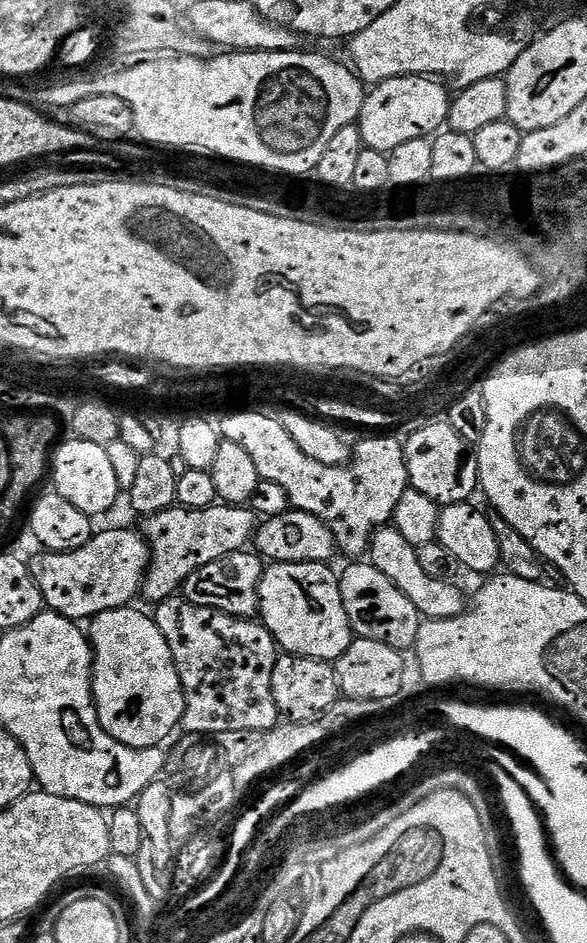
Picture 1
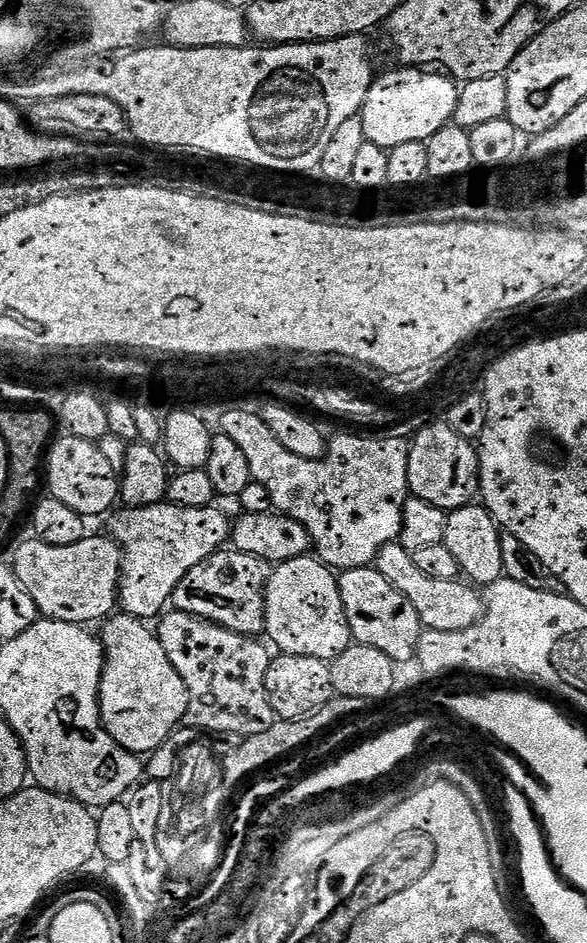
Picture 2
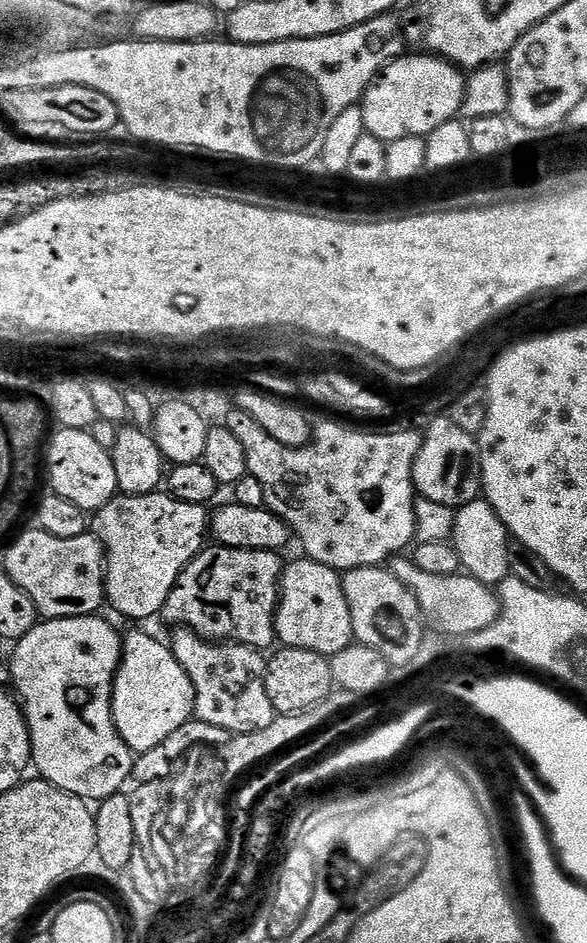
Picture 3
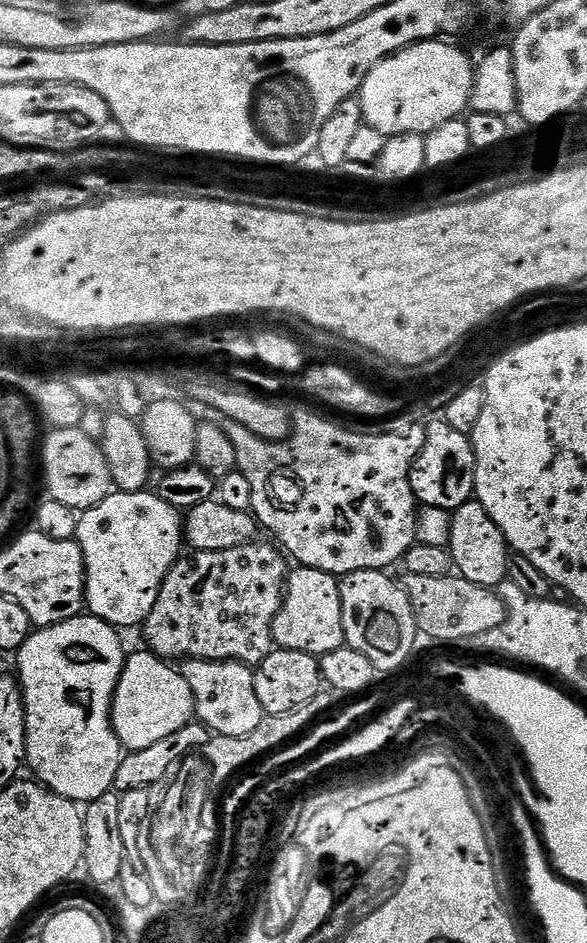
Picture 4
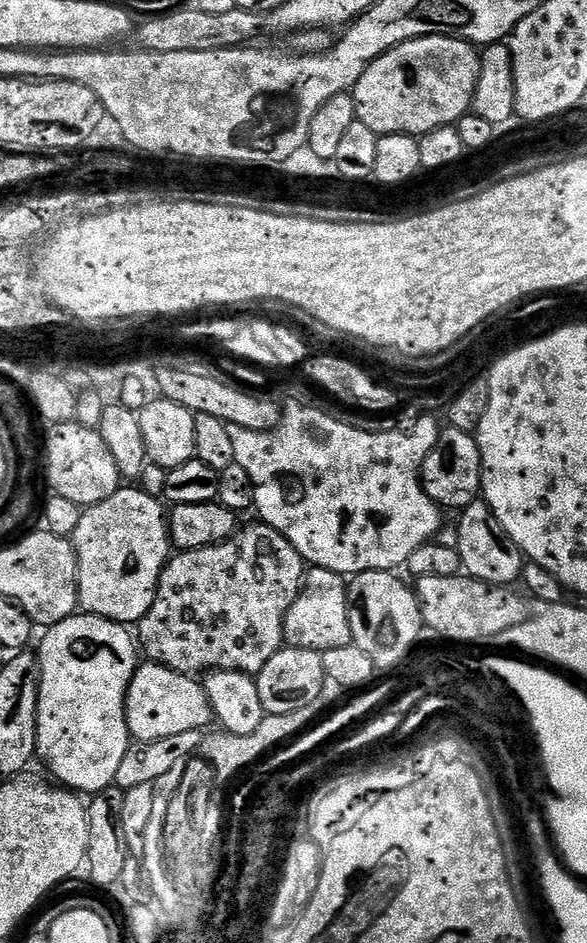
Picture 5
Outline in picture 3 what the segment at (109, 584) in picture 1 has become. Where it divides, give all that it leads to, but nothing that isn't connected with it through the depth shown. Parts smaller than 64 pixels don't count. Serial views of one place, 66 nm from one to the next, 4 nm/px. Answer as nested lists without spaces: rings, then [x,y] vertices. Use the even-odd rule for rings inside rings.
[[[21,531],[7,545],[2,570],[34,602],[41,617],[61,620],[97,615],[106,604],[106,553],[99,536],[54,538],[49,532],[35,531]]]

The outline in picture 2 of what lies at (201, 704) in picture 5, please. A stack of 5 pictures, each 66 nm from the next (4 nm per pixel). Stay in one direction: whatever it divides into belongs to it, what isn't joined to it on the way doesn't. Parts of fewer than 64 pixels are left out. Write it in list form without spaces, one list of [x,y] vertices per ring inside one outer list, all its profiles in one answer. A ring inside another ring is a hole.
[[[116,614],[111,617],[103,625],[102,643],[106,651],[106,665],[104,667],[104,678],[101,681],[100,687],[100,713],[104,718],[104,727],[107,728],[108,733],[126,749],[127,752],[135,752],[137,754],[151,754],[157,748],[163,746],[167,742],[170,735],[181,727],[184,715],[188,709],[188,691],[182,682],[182,678],[178,674],[178,670],[174,670],[174,666],[170,662],[170,658],[166,654],[166,650],[162,650],[162,642],[159,635],[155,631],[148,629],[149,625],[145,621],[140,620],[136,616],[127,614]]]

